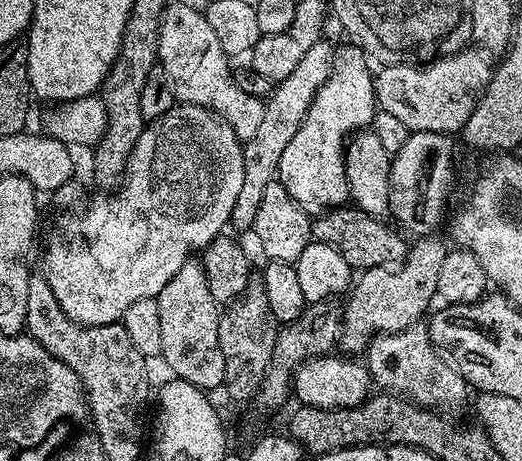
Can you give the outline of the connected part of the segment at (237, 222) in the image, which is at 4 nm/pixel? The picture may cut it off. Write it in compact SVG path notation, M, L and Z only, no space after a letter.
M319 41L304 53L304 58L288 73L288 77L277 80L276 86L265 100L264 118L257 132L251 139L245 140L242 152L244 153L244 182L241 183L240 193L236 197L236 205L232 205L232 217L229 221L231 228L249 232L256 221L256 212L260 210L260 201L264 197L264 189L275 182L278 177L278 166L284 149L292 142L292 137L300 129L306 119L308 109L324 81L328 81L330 71L334 67L336 58L335 48L330 48L326 41Z

